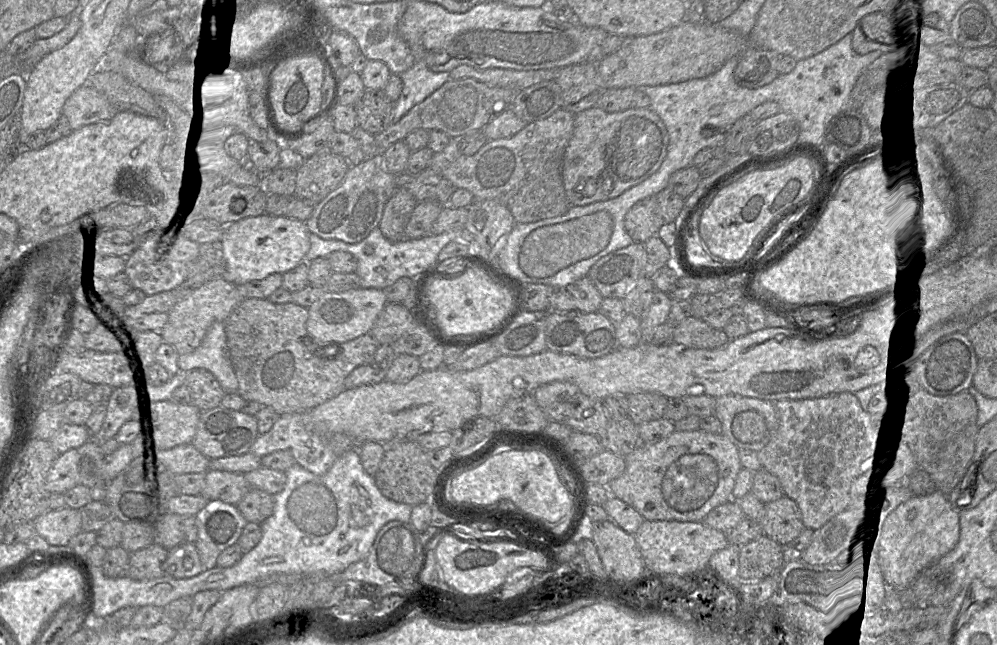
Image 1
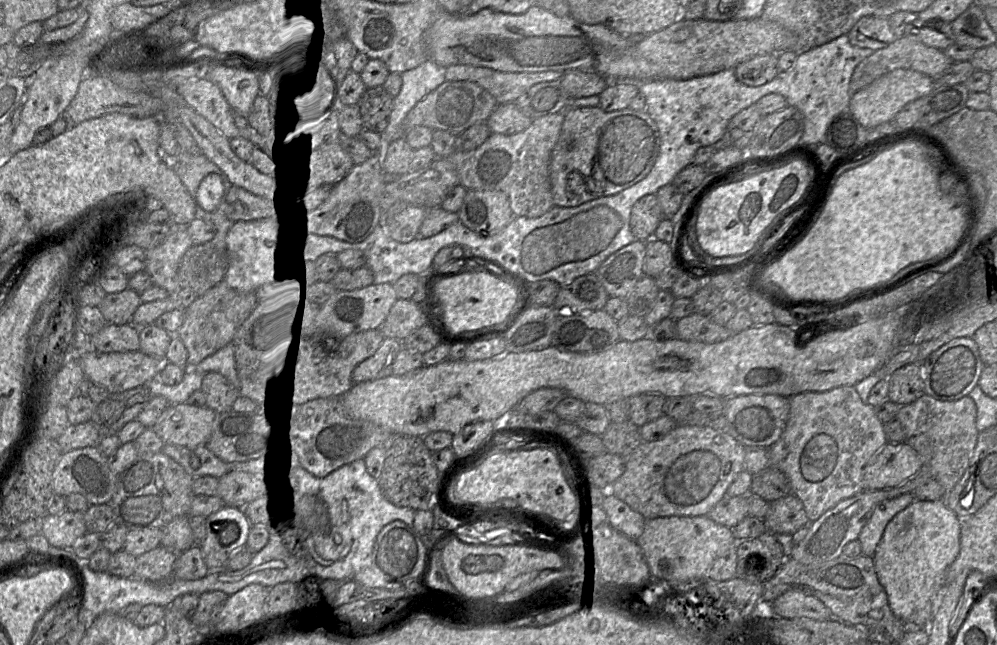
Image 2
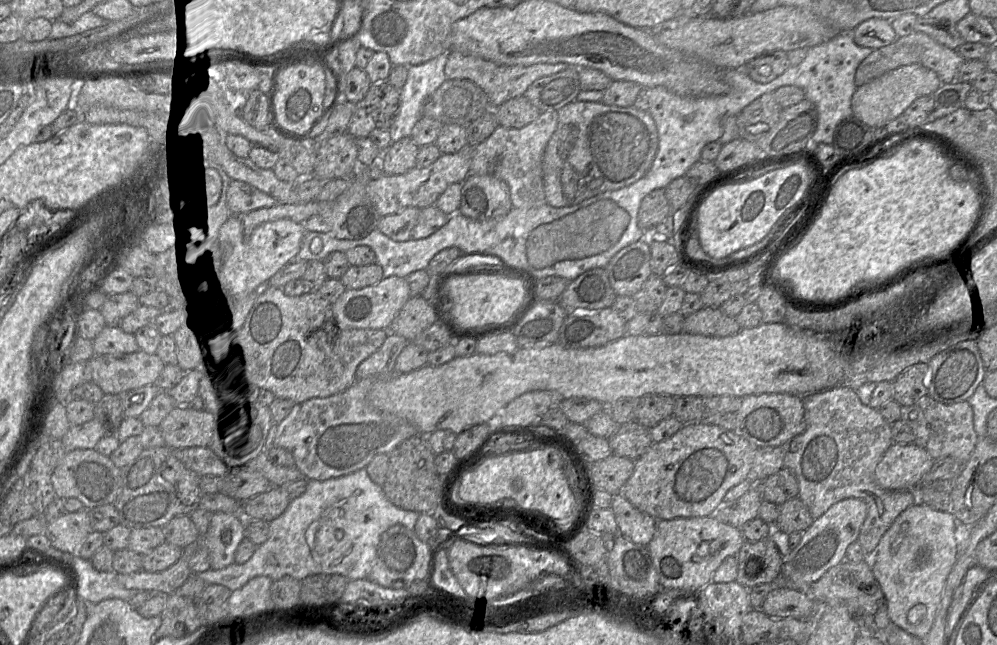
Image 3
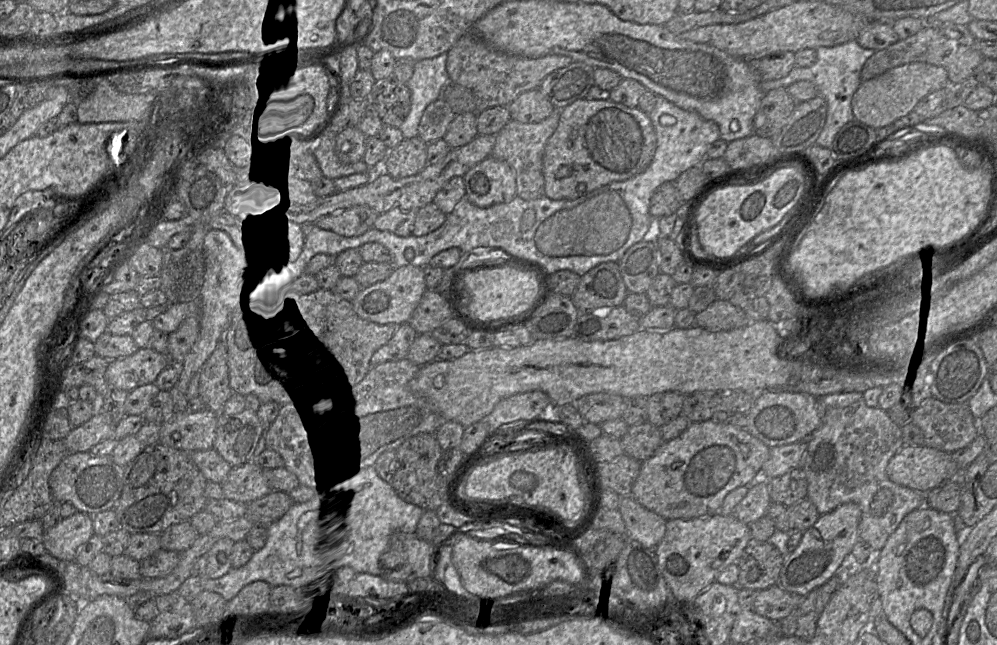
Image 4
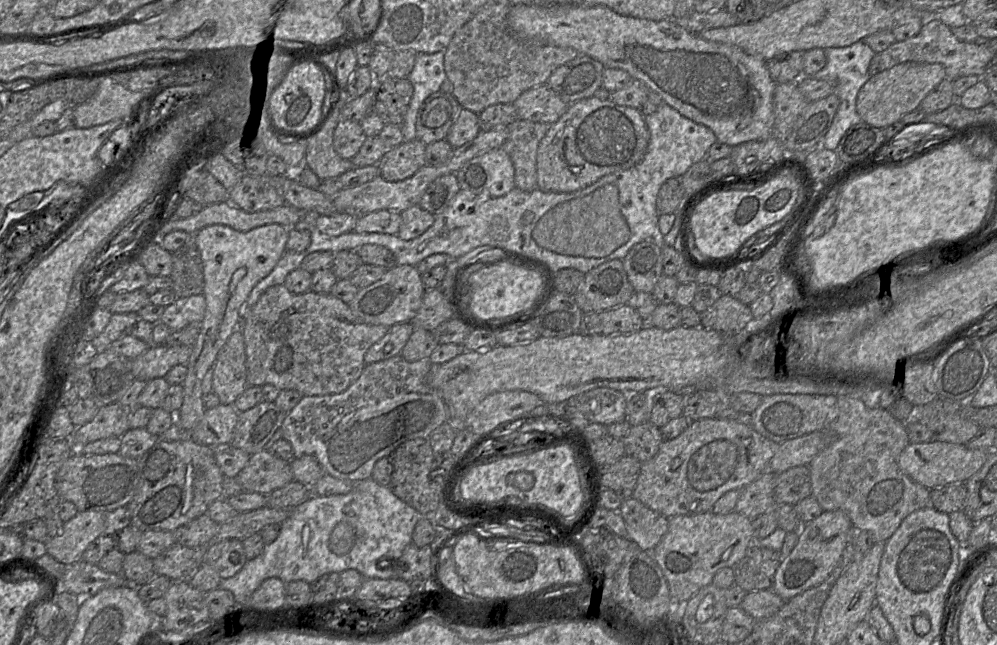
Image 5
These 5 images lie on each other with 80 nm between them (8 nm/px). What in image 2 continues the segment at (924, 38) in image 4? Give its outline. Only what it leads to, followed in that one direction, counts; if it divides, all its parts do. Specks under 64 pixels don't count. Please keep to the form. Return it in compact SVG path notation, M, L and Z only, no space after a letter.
M903 36L897 38L887 47L876 50L872 55L861 61L855 68L850 80L850 95L865 88L877 78L896 69L910 69L938 80L953 61L943 50L929 47L914 36Z

